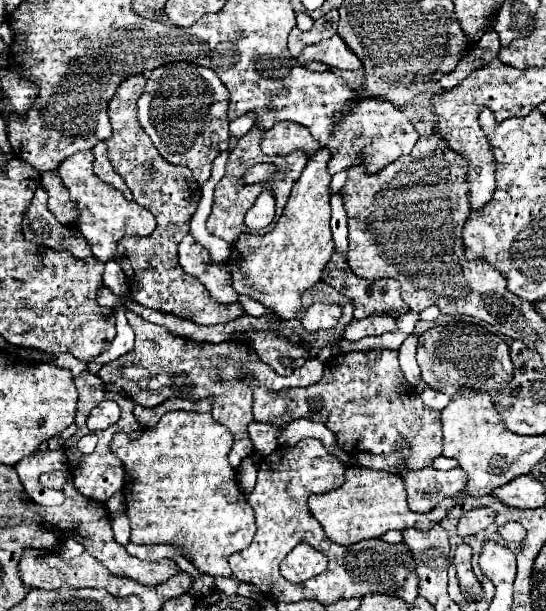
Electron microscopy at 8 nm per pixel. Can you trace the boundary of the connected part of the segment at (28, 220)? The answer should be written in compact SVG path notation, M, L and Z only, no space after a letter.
M42 186L36 188L30 208L24 214L22 220L22 232L26 240L32 240L40 246L48 246L54 250L70 250L76 258L88 258L92 256L90 244L80 236L80 232L72 232L70 228L64 228L52 212L48 212L48 192L44 192Z

